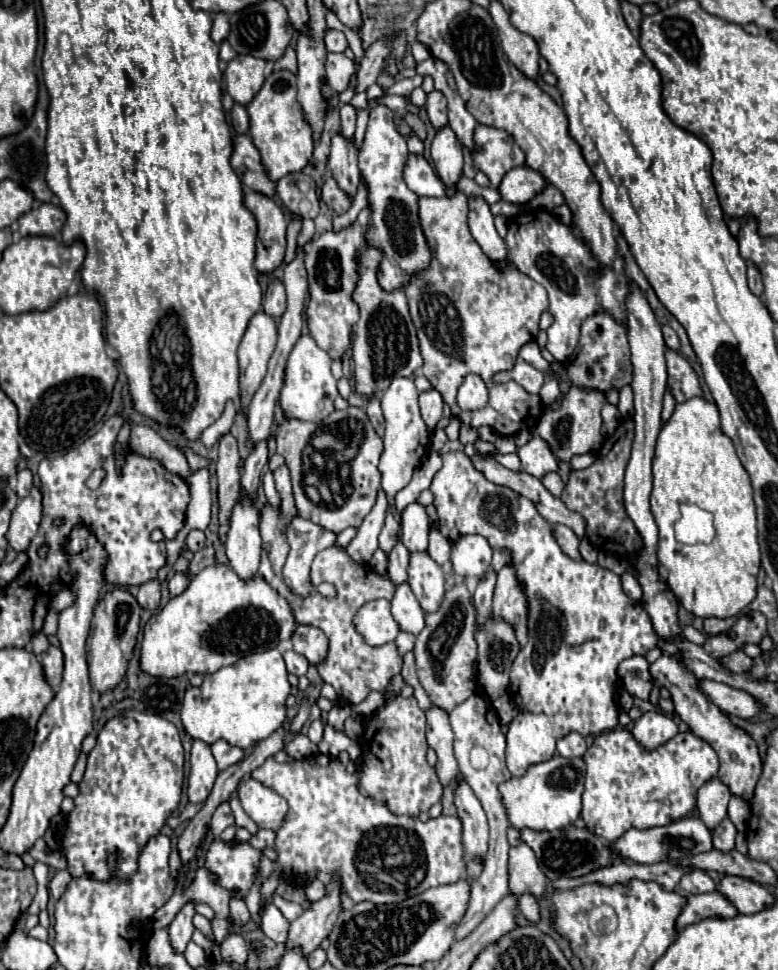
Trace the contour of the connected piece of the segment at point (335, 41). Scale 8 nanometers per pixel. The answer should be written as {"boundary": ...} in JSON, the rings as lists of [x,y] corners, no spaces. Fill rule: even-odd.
{"boundary":[[[330,29],[326,39],[328,39],[328,53],[344,53],[348,49],[348,41],[342,31]]]}

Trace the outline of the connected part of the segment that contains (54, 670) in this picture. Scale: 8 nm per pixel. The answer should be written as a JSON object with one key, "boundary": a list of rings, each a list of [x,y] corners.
{"boundary":[[[50,647],[46,653],[40,655],[40,663],[44,667],[44,675],[46,681],[52,685],[54,691],[60,689],[60,681],[62,681],[62,673],[64,673],[64,655],[60,647]]]}

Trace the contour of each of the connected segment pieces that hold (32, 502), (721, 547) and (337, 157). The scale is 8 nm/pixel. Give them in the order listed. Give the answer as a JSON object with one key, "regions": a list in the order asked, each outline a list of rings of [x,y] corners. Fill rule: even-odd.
{"regions":[[[[32,487],[28,497],[24,497],[12,511],[12,521],[6,533],[6,539],[14,551],[26,551],[32,537],[38,533],[42,519],[42,493],[38,487]]],[[[694,397],[686,403],[676,405],[674,415],[662,427],[656,441],[656,455],[652,461],[654,473],[654,489],[650,495],[652,513],[656,525],[660,529],[658,543],[658,561],[666,573],[666,583],[676,595],[678,603],[692,615],[700,619],[708,617],[734,617],[744,607],[748,607],[756,597],[756,575],[760,569],[760,545],[758,545],[758,529],[756,529],[756,505],[752,499],[752,487],[748,473],[738,461],[732,441],[720,429],[718,407],[712,401],[702,397]],[[680,503],[696,503],[698,507],[710,511],[714,515],[716,537],[710,545],[684,545],[674,537],[674,523],[680,519]]],[[[336,135],[332,139],[332,151],[328,157],[328,169],[336,185],[348,195],[354,197],[360,185],[360,173],[358,173],[358,157],[356,147],[350,145],[342,135]]]]}

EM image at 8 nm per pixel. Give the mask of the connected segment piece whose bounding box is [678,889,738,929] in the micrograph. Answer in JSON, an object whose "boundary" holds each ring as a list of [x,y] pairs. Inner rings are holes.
{"boundary":[[[718,889],[712,893],[702,895],[686,895],[688,905],[682,911],[682,917],[678,917],[678,929],[684,929],[692,923],[704,921],[704,919],[732,919],[738,915],[738,909],[732,905],[728,897],[724,897]]]}

